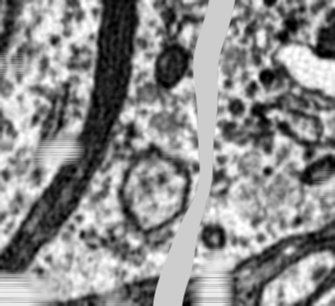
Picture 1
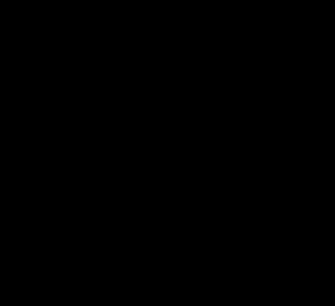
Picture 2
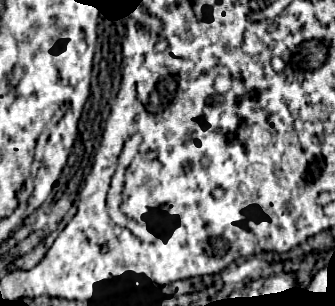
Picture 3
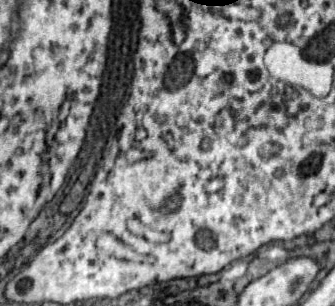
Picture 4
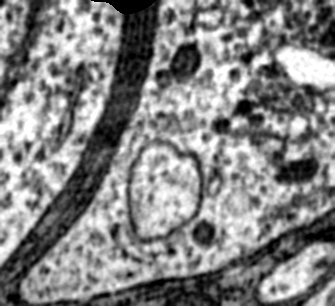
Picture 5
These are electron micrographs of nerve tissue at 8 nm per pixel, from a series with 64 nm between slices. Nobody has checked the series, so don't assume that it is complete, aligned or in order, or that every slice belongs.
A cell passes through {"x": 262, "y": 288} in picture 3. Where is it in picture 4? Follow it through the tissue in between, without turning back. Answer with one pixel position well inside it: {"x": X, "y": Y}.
{"x": 282, "y": 287}

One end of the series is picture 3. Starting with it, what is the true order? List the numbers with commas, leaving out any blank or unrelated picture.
3, 4, 1, 5

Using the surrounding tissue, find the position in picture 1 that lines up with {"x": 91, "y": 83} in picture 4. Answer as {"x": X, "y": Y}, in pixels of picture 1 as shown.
{"x": 81, "y": 82}

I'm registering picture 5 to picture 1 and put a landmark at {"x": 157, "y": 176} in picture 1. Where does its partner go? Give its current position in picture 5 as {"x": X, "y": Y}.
{"x": 163, "y": 177}

